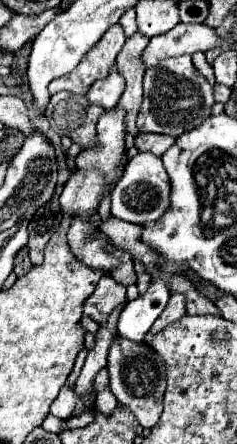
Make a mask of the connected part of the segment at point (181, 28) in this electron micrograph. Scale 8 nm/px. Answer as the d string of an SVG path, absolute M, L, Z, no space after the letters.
M178 23L174 29L152 37L146 51L144 51L144 63L146 67L156 65L158 61L166 57L176 57L184 53L206 53L210 49L220 47L220 37L214 29L198 23Z

